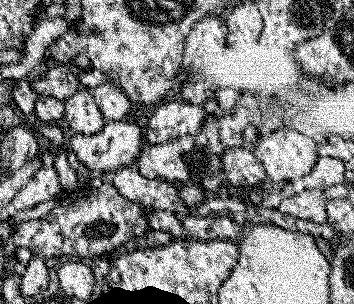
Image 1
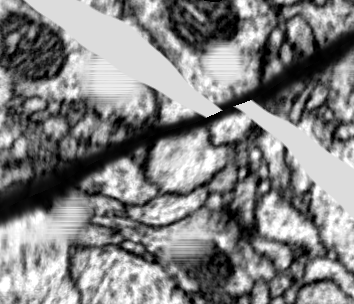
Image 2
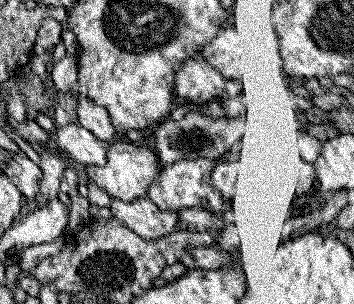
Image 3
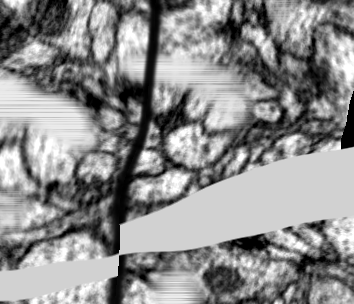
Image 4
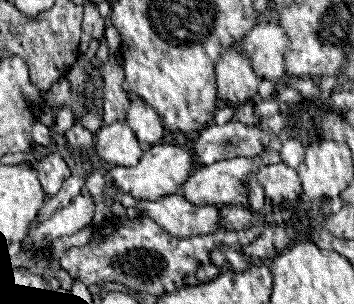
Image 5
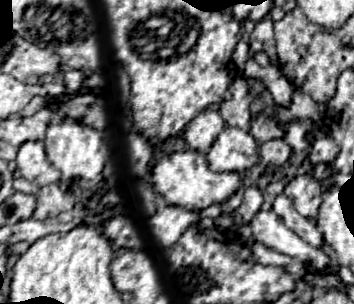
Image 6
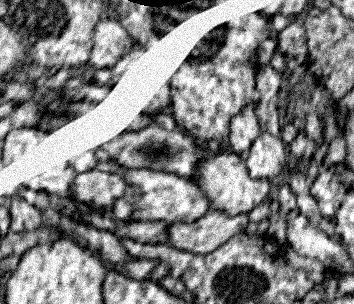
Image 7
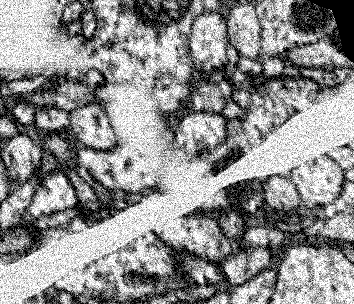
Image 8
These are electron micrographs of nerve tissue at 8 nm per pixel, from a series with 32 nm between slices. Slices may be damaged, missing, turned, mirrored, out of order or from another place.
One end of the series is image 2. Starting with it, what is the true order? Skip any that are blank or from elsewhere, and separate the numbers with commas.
2, 3, 7, 5, 6, 4, 1, 8

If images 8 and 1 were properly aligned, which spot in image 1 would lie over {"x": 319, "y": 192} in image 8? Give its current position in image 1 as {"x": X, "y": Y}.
{"x": 288, "y": 166}

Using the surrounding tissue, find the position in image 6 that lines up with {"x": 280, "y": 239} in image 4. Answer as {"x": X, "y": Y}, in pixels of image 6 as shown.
{"x": 272, "y": 235}

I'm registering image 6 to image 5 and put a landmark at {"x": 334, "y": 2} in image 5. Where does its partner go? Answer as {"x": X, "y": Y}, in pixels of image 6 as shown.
{"x": 71, "y": 4}

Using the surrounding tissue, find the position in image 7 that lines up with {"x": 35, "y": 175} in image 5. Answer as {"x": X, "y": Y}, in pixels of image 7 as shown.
{"x": 346, "y": 197}

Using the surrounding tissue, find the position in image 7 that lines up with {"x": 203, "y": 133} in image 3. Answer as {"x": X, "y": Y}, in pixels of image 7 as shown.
{"x": 143, "y": 144}

